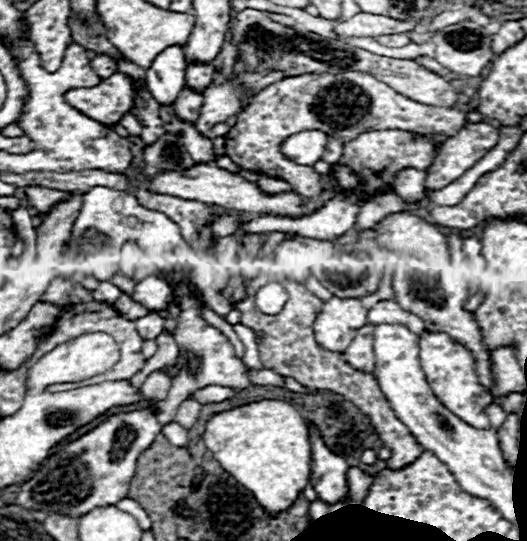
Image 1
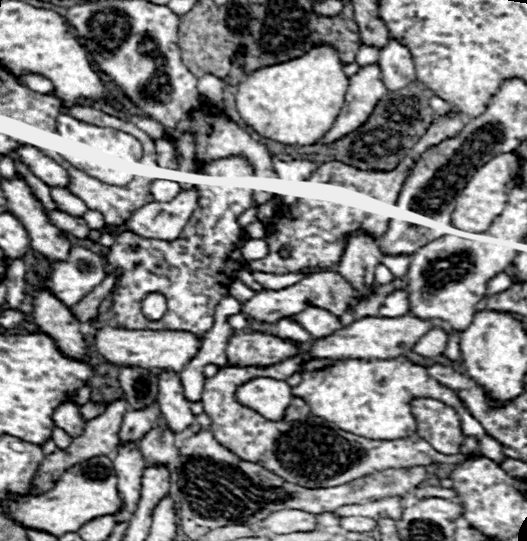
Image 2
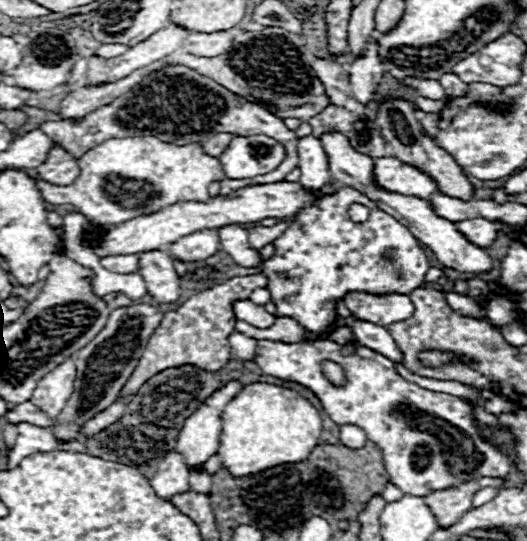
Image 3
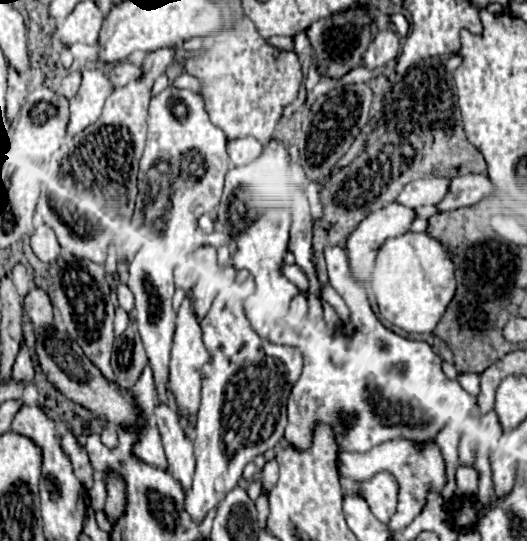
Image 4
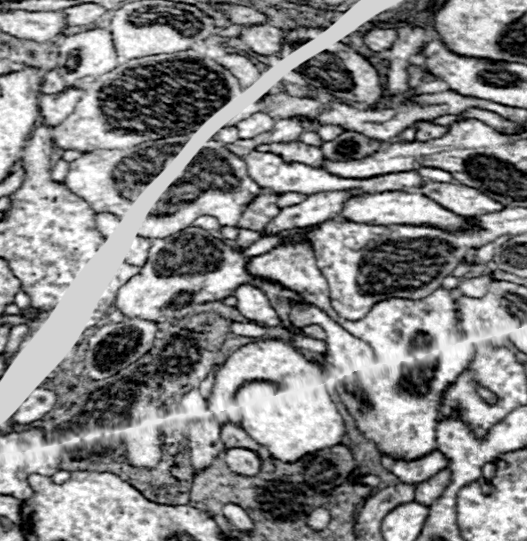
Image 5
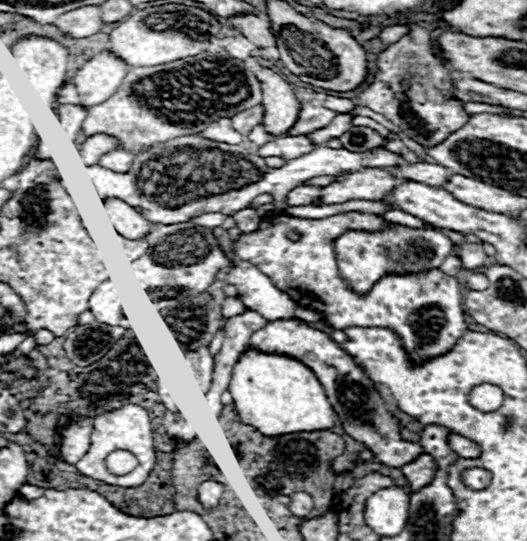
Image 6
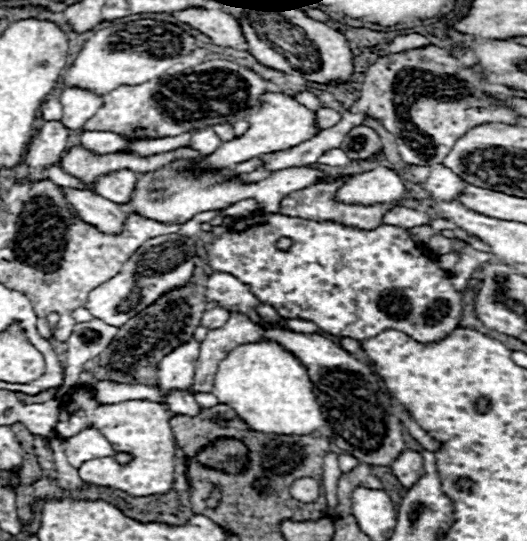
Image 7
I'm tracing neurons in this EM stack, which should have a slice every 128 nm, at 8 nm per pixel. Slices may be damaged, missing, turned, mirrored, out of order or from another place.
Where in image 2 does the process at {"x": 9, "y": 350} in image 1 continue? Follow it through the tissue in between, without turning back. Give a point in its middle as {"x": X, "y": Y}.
{"x": 41, "y": 192}

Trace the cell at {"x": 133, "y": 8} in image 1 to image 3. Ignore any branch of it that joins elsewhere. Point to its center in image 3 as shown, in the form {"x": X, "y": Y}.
{"x": 448, "y": 19}

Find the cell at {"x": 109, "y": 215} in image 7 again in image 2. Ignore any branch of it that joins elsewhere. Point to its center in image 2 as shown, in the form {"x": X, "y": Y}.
{"x": 357, "y": 265}

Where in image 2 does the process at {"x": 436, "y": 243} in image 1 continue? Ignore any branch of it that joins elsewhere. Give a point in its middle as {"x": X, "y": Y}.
{"x": 368, "y": 336}

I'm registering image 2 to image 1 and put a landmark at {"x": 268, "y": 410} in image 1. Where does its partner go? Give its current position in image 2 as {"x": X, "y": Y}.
{"x": 300, "y": 128}

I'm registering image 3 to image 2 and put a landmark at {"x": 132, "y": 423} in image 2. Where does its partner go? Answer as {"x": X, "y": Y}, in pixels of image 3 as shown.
{"x": 366, "y": 107}

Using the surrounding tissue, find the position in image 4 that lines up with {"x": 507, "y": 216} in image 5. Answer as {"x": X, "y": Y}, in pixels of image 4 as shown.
{"x": 200, "y": 511}

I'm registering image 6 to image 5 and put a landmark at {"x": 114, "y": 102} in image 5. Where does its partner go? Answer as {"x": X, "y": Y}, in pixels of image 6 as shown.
{"x": 136, "y": 101}

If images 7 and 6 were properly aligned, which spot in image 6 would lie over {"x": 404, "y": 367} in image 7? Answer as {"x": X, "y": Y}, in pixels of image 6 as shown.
{"x": 408, "y": 364}

